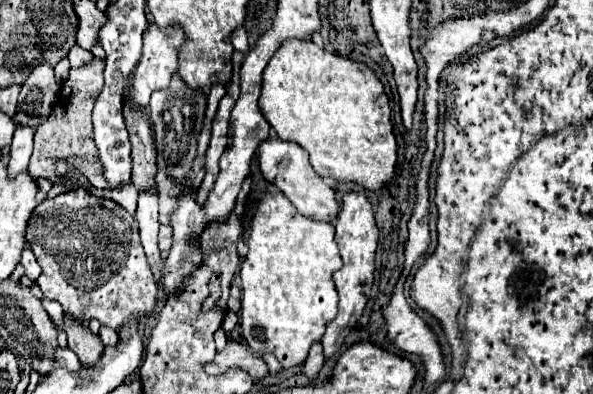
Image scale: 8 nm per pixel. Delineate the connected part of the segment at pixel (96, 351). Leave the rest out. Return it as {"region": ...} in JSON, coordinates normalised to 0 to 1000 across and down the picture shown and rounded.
{"region":[[[108,797],[108,812],[111,812],[111,848],[115,848],[118,888],[125,888],[128,904],[135,909],[135,919],[145,929],[152,929],[152,919],[165,919],[165,909],[172,909],[172,888],[175,888],[172,863],[165,853],[159,853],[148,838],[148,827],[125,817],[115,797]]]}

